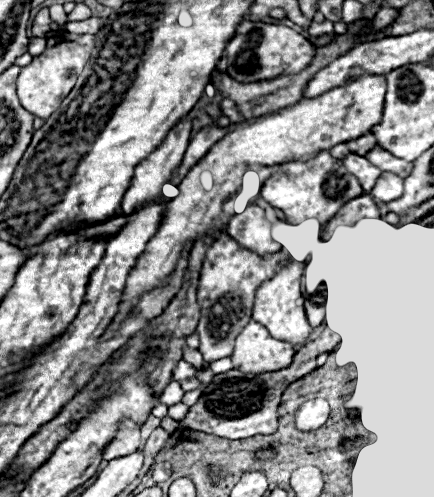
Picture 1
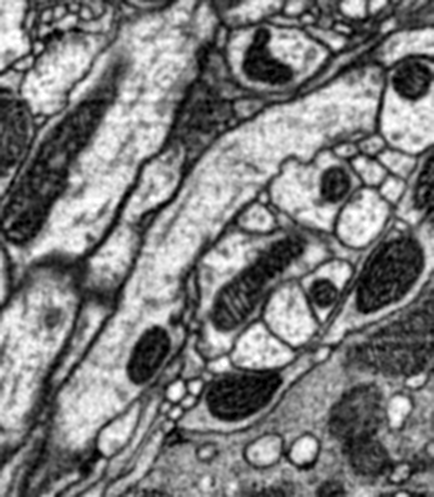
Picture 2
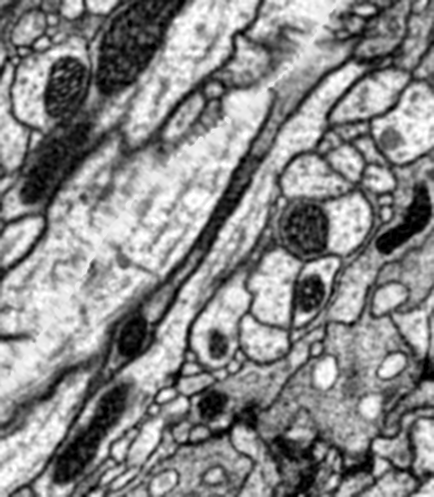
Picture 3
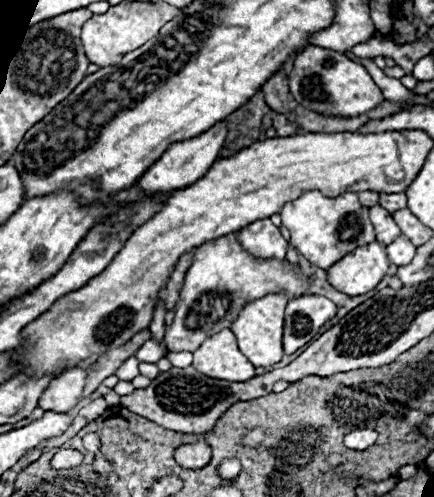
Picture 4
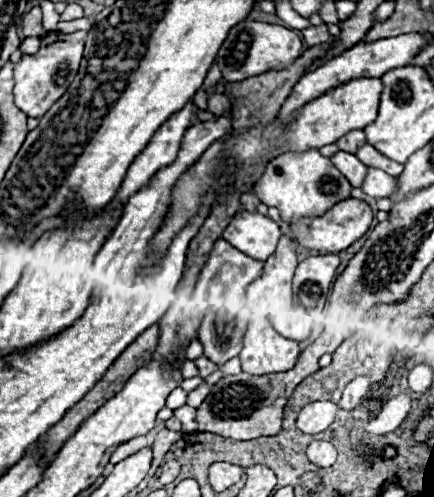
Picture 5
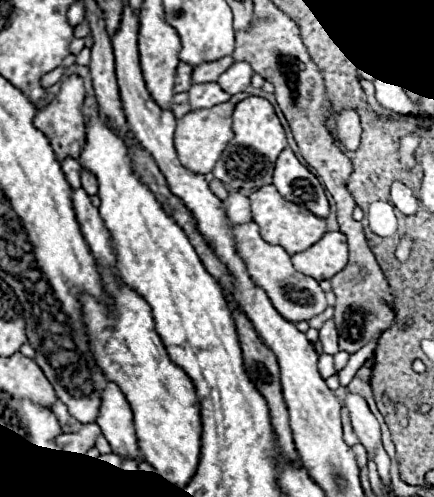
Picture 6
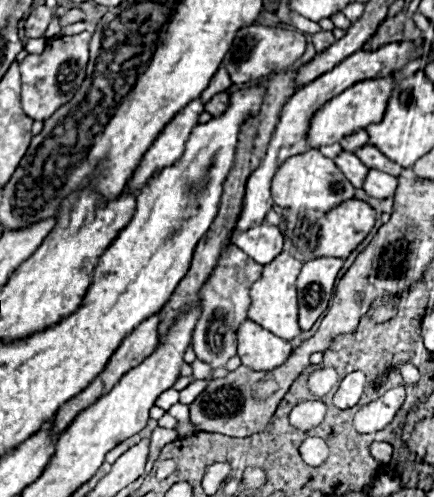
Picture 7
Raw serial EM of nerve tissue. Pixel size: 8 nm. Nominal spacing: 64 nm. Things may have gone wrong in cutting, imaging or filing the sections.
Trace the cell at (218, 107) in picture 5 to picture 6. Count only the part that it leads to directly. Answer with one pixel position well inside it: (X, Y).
(90, 182)

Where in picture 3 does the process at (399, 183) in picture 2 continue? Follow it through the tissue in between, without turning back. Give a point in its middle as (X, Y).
(380, 180)

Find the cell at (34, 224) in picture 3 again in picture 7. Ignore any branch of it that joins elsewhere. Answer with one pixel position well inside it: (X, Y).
(16, 246)

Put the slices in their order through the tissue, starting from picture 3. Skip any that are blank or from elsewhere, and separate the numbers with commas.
3, 6, 7, 5, 1, 4, 2

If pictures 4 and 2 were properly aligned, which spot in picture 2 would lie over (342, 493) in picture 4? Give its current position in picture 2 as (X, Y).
(417, 437)

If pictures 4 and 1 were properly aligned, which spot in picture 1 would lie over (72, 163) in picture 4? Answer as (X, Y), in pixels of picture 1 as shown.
(52, 217)

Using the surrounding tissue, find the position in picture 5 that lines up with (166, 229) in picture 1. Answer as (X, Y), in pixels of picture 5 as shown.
(160, 228)

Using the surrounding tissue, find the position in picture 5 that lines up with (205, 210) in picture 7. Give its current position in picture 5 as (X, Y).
(199, 209)

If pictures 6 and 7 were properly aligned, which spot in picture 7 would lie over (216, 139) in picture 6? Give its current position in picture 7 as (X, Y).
(313, 196)

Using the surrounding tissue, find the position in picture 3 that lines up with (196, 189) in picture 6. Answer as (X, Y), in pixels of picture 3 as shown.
(263, 197)

